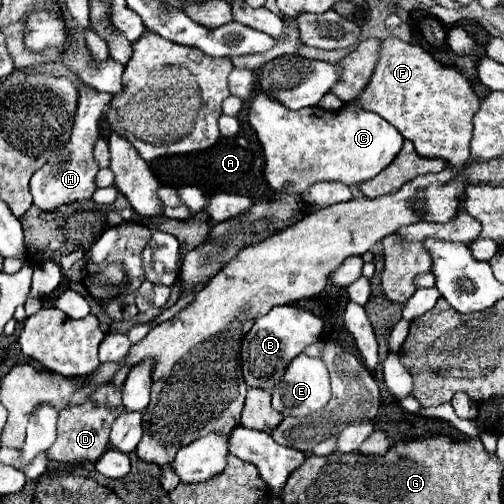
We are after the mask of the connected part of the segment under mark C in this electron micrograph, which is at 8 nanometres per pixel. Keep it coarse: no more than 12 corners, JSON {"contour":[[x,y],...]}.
{"contour":[[232,68],[276,192],[380,174],[402,134],[360,104],[290,110]]}

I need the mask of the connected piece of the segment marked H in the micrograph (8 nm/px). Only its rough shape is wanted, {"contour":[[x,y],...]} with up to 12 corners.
{"contour":[[82,86],[68,144],[30,180],[34,204],[90,200],[110,94]]}

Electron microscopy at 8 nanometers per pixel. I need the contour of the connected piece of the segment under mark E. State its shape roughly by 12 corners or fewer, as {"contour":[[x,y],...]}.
{"contour":[[298,354],[272,390],[282,416],[308,416],[330,400],[320,358]]}

